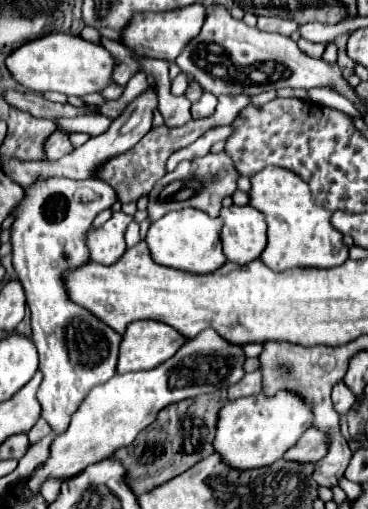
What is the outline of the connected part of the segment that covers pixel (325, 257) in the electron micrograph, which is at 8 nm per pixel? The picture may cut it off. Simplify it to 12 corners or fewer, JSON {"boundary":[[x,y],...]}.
{"boundary":[[293,171],[251,177],[273,271],[349,259],[331,211]]}

